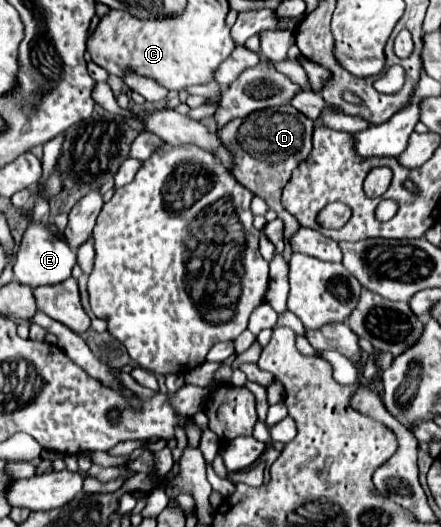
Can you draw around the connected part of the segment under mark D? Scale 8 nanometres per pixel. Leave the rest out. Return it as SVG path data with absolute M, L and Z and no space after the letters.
M288 103L280 107L254 111L244 119L230 121L222 131L218 131L220 139L234 153L236 159L236 167L232 171L234 179L246 189L250 189L254 195L262 197L268 203L268 207L278 213L278 217L284 221L286 239L294 231L298 231L298 221L280 205L280 197L290 173L312 151L312 131L314 131L314 123L306 119L306 115L302 115L300 111L294 111L294 107Z

